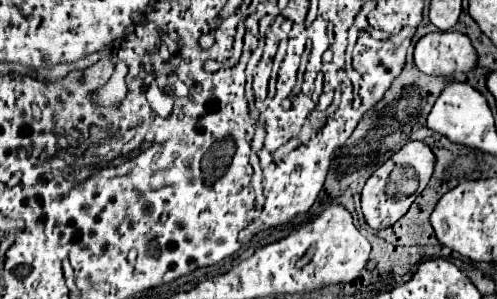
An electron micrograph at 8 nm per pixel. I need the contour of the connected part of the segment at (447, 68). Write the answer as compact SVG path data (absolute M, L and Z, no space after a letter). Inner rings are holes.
M431 32L425 34L413 52L415 66L423 74L449 76L453 72L467 72L473 68L473 46L461 32Z

